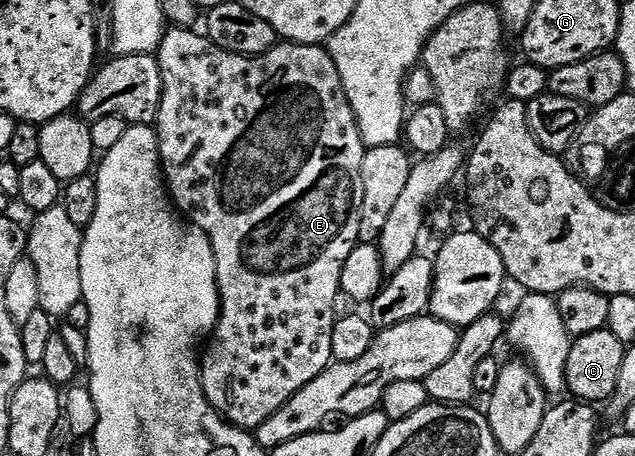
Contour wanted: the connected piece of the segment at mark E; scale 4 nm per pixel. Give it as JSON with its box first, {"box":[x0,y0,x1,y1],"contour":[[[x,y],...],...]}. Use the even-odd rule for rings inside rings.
{"box":[156,27,367,430],"contour":[[[167,27],[156,53],[162,79],[162,101],[156,121],[158,153],[162,159],[162,174],[175,209],[210,240],[216,258],[216,278],[220,314],[208,343],[200,356],[200,371],[206,400],[218,411],[219,416],[235,428],[253,430],[260,426],[292,394],[304,390],[334,360],[332,330],[342,290],[342,271],[348,254],[358,247],[360,218],[362,217],[362,167],[367,146],[362,141],[354,111],[340,82],[340,70],[332,62],[325,47],[317,44],[291,44],[279,42],[263,56],[232,54],[210,41],[210,37],[193,28]]]}

